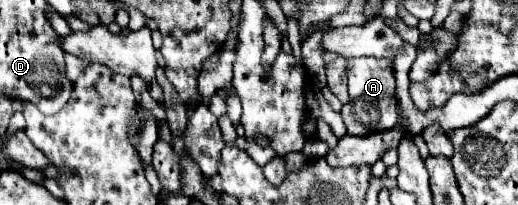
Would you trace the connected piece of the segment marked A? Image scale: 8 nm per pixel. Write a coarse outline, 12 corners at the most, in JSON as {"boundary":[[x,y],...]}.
{"boundary":[[348,59],[350,135],[398,123],[390,61]]}

